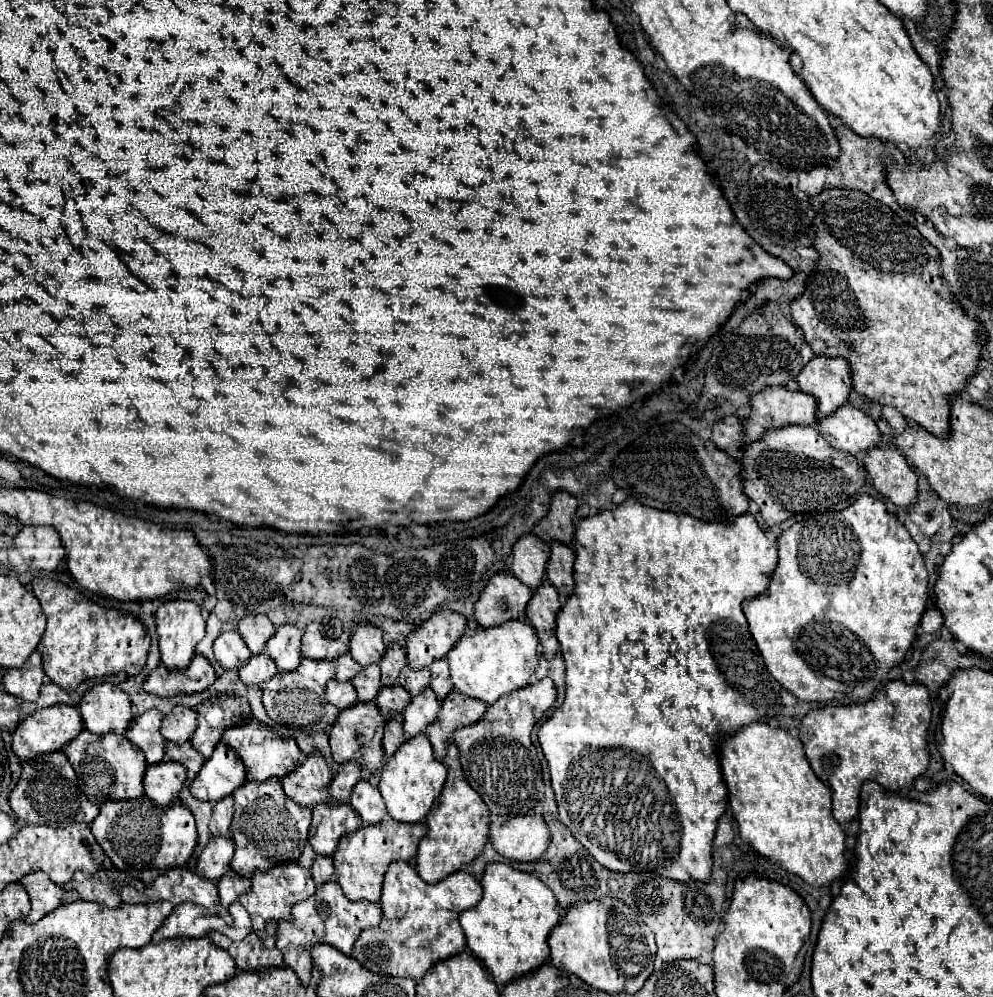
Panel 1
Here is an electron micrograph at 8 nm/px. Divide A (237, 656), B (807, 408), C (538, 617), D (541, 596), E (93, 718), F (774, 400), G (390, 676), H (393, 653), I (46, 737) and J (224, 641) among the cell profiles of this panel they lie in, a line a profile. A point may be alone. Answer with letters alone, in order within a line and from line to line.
A J
B F
C D
E
G H
I

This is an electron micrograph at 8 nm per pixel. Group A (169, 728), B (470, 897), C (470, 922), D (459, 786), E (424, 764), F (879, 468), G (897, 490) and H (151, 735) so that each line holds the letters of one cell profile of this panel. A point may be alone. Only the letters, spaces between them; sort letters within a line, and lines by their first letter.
A
B
C
D
E
F G
H

